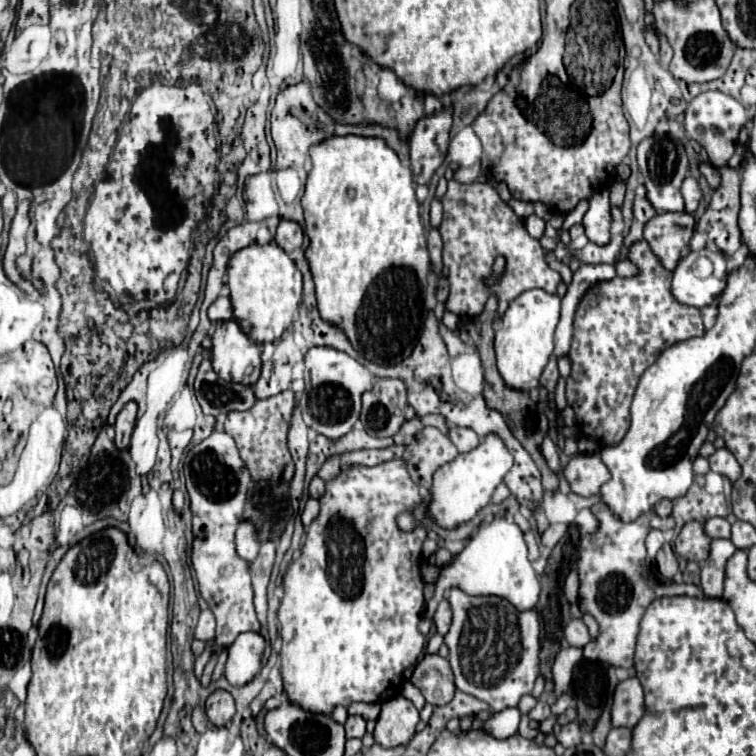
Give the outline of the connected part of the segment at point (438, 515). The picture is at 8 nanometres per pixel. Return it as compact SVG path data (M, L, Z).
M487 435L479 447L475 447L469 453L457 455L457 459L445 463L435 471L427 515L443 529L455 529L461 523L471 521L491 501L495 487L503 481L505 473L511 467L513 467L513 457L507 451L505 443L497 435Z

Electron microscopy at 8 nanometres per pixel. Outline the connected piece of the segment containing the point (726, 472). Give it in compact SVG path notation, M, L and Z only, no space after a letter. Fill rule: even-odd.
M717 449L711 457L709 457L709 463L711 463L711 471L727 477L731 483L735 483L741 475L741 467L737 463L737 459L733 457L733 453L729 449Z

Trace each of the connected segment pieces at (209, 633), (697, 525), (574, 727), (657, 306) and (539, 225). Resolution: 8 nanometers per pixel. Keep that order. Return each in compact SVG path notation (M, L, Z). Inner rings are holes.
M205 609L205 611L201 611L201 615L199 615L197 627L195 627L195 639L207 643L207 641L211 641L213 637L215 637L215 615L213 615L209 609Z
M691 521L685 523L685 527L681 529L675 541L675 553L687 561L703 563L709 555L709 545L711 545L711 537L705 533L705 523Z
M577 721L567 723L567 725L559 731L557 741L559 741L563 747L575 747L575 745L579 745L579 743L581 743L581 729L579 729Z
M637 241L631 245L629 261L633 261L641 269L637 277L629 279L615 277L611 281L593 285L583 295L575 311L575 323L573 323L575 331L569 349L573 367L571 375L567 377L567 403L575 411L577 429L583 435L589 435L591 439L599 441L601 445L617 445L625 437L629 429L629 407L635 393L635 385L639 383L639 377L645 373L645 369L649 369L669 345L705 333L699 309L675 301L669 289L671 271L667 271L659 263L659 259L653 255L653 251L645 241Z
M531 215L531 217L525 219L525 227L527 227L527 231L529 231L531 237L541 239L543 237L543 231L545 231L545 221L539 219L537 215Z

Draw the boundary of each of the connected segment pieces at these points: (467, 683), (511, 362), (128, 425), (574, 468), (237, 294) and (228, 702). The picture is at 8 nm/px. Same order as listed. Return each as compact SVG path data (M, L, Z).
M453 587L449 593L453 623L445 635L449 663L459 691L485 701L493 711L517 707L519 699L533 691L539 675L539 615L535 609L517 611L501 597L471 597Z
M531 289L511 301L509 309L501 319L501 327L495 331L495 355L497 369L503 375L507 387L515 387L517 391L531 391L539 387L539 377L543 367L553 353L553 335L559 323L561 299L557 295L549 295L541 289Z
M131 401L121 409L121 413L117 415L117 421L115 421L115 447L119 451L129 447L129 439L131 439L135 421L137 421L137 405Z
M599 453L593 455L573 455L565 467L565 477L571 485L571 491L583 497L597 495L601 485L611 479L605 463L601 461Z
M249 245L237 251L227 265L227 287L233 305L233 317L247 327L247 335L261 347L277 341L291 325L301 301L301 273L289 255L277 245Z
M215 689L207 703L205 703L205 713L211 721L211 725L215 727L225 727L233 715L235 715L235 701L233 701L233 695L225 689Z

